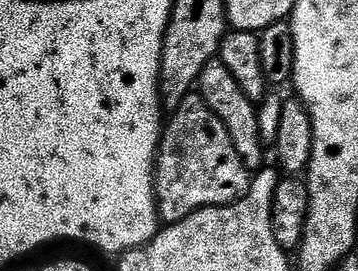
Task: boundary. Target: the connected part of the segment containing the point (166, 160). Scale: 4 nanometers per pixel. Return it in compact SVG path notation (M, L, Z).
M192 91L167 118L159 136L152 173L155 198L161 210L176 207L177 220L202 207L234 203L250 191L252 173L240 159L227 127L199 92Z

